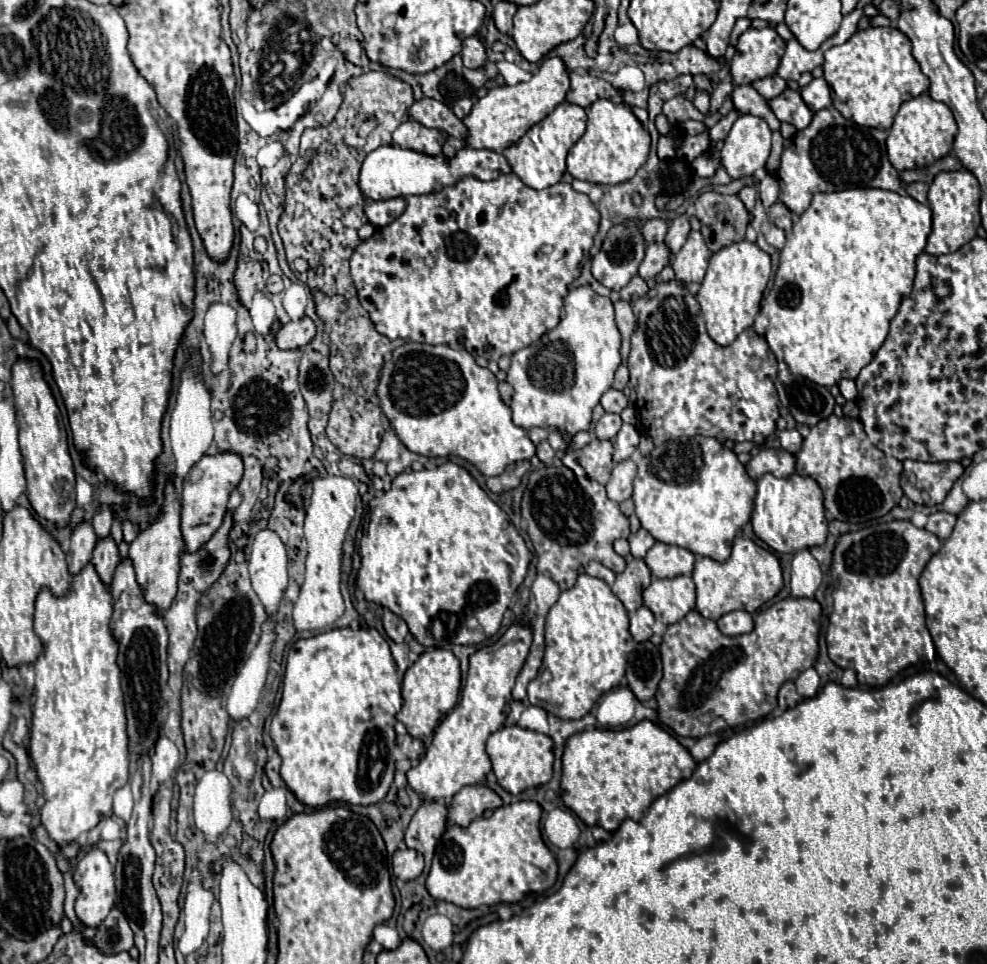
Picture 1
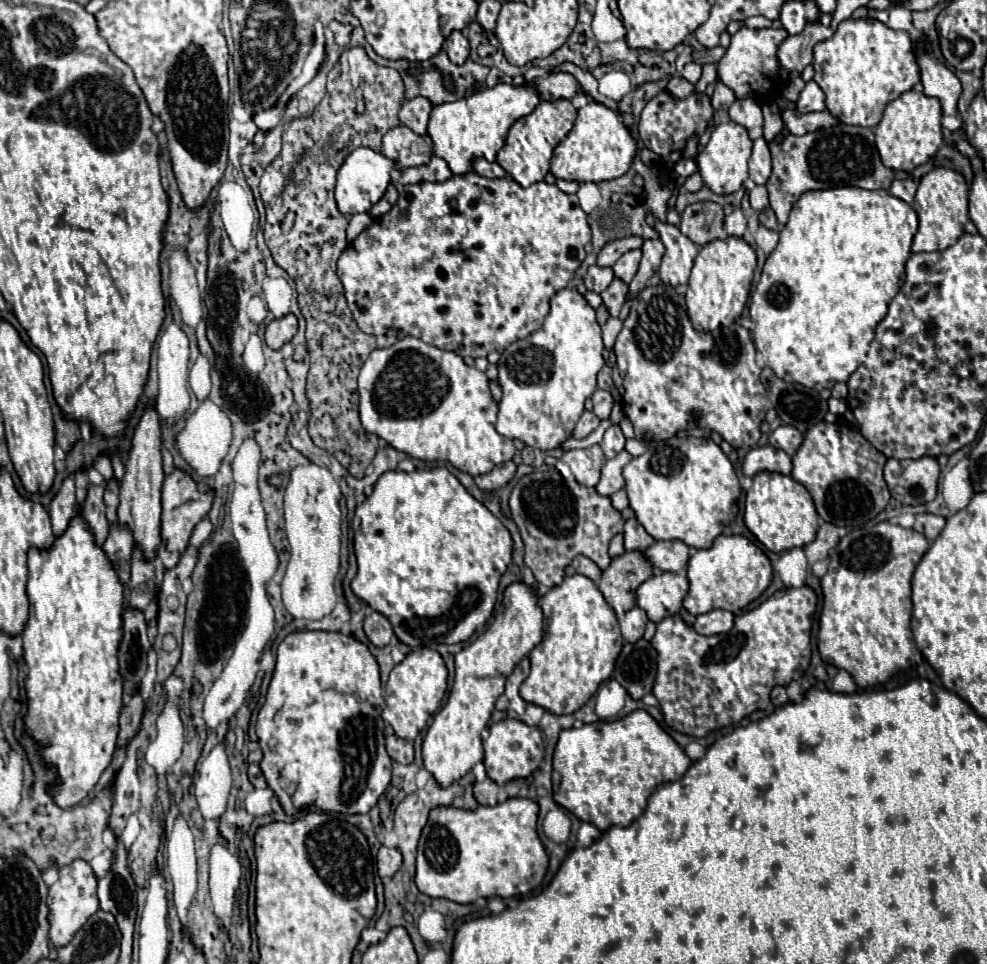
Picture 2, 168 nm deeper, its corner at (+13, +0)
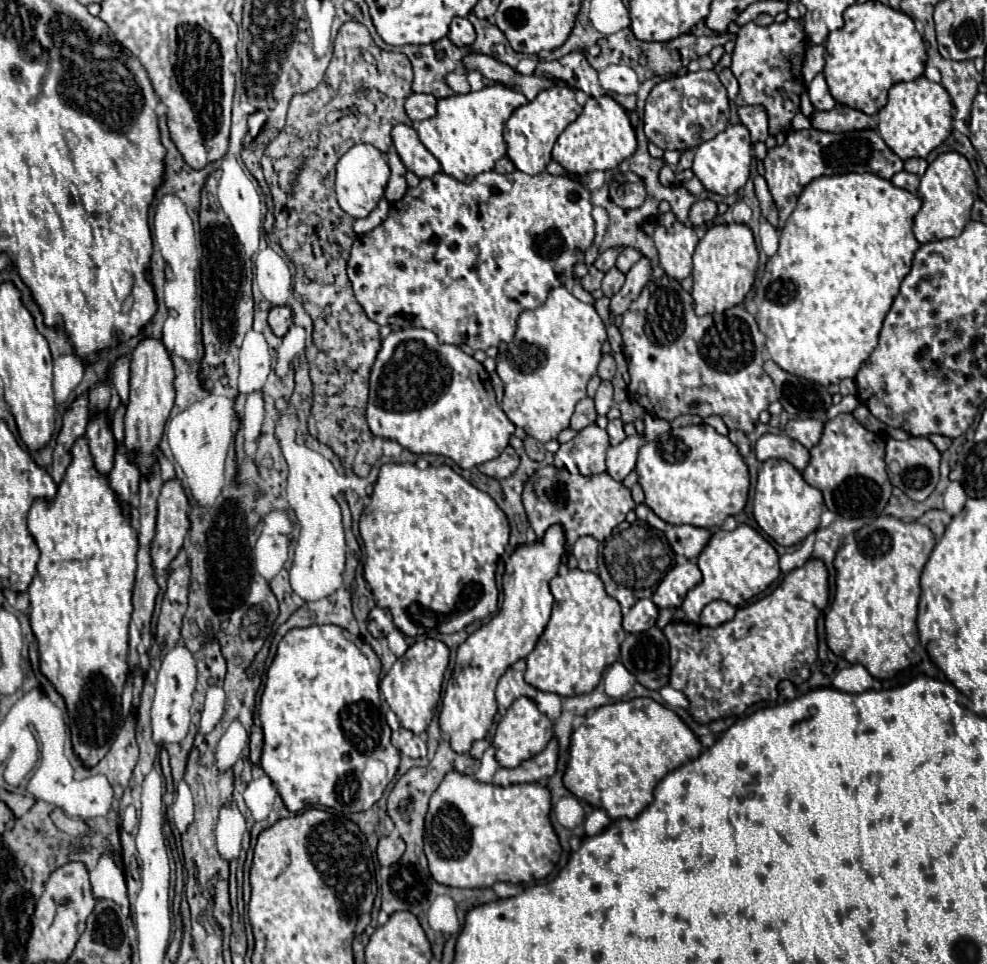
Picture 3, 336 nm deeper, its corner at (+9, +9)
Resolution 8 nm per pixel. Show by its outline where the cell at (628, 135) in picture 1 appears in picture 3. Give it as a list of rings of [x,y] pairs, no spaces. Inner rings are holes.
[[[601,96],[589,98],[579,118],[563,130],[563,134],[555,142],[553,160],[559,162],[567,172],[589,174],[593,170],[617,168],[623,160],[633,156],[635,150],[637,150],[637,136],[629,122],[627,110],[621,104],[617,104],[611,96]]]

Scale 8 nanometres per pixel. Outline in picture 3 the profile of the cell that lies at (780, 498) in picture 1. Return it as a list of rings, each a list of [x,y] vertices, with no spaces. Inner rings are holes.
[[[767,460],[763,462],[763,466],[759,468],[759,478],[757,478],[757,486],[755,486],[755,500],[753,500],[753,516],[757,520],[757,524],[761,526],[761,530],[771,536],[777,544],[781,546],[793,546],[799,544],[801,540],[805,540],[807,534],[815,532],[819,526],[819,518],[823,512],[823,496],[817,488],[809,486],[803,478],[801,472],[795,470],[789,462],[785,460]]]

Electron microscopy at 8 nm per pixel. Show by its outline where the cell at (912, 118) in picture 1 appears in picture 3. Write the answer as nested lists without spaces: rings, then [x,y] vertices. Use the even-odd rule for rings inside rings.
[[[921,76],[911,82],[899,82],[889,90],[889,102],[879,110],[877,130],[891,152],[897,154],[901,160],[909,160],[915,156],[927,158],[927,154],[951,134],[951,110],[951,98],[947,90],[941,84],[929,82],[925,76]]]

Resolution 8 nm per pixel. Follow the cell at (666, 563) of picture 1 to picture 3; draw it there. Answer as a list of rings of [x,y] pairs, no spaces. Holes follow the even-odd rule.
[[[681,524],[681,526],[669,526],[665,538],[677,556],[685,556],[687,560],[697,560],[697,556],[701,554],[703,546],[709,540],[709,532],[705,528]]]

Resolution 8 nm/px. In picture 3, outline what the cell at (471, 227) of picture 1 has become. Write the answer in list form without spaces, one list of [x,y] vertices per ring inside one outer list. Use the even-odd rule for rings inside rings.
[[[489,170],[489,172],[483,172],[477,178],[473,178],[473,182],[469,182],[469,184],[457,182],[453,176],[447,176],[443,172],[437,172],[433,178],[423,178],[419,182],[419,186],[407,188],[405,196],[391,204],[389,216],[381,226],[377,226],[375,230],[371,230],[355,240],[355,244],[351,248],[349,262],[347,262],[347,276],[351,280],[355,298],[361,304],[361,308],[365,310],[367,318],[377,322],[379,326],[399,324],[401,328],[411,328],[411,326],[425,328],[425,330],[435,332],[439,342],[445,342],[445,344],[461,346],[469,340],[469,346],[473,350],[487,350],[491,346],[499,346],[501,342],[511,342],[513,334],[517,330],[517,318],[521,316],[521,312],[543,306],[549,290],[563,286],[573,276],[575,264],[583,260],[585,250],[593,244],[595,222],[591,218],[593,206],[589,202],[589,196],[591,194],[579,182],[573,182],[565,176],[553,176],[549,172],[529,176],[519,170],[515,170],[511,174],[499,174],[499,172]]]

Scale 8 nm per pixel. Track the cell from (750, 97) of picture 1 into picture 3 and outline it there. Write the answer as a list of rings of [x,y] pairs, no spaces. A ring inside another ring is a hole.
[[[741,106],[739,118],[751,132],[751,142],[765,142],[769,130],[767,130],[767,114],[763,106]]]

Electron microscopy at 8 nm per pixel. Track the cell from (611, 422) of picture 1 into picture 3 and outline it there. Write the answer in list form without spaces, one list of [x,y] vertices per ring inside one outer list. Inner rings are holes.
[[[583,398],[577,406],[575,406],[575,414],[571,418],[571,428],[573,430],[583,430],[585,426],[589,426],[589,422],[595,422],[597,418],[597,410],[591,398]]]

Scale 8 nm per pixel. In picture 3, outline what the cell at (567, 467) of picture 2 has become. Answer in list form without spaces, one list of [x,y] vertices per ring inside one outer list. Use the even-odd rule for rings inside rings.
[[[591,424],[583,428],[571,442],[560,445],[554,454],[553,465],[559,472],[565,470],[567,474],[579,473],[583,476],[601,474],[605,472],[607,448],[609,448],[607,432],[597,424]]]

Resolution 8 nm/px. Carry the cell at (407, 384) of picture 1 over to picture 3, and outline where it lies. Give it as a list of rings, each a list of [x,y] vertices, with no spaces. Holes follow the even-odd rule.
[[[431,330],[391,332],[371,368],[367,422],[375,436],[397,440],[415,454],[441,454],[461,468],[497,458],[515,432],[495,400],[487,370],[459,346],[441,344]]]

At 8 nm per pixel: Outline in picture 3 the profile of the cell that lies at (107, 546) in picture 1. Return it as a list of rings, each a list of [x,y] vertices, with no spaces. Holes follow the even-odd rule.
[[[105,414],[97,416],[93,422],[87,424],[87,440],[93,456],[93,466],[101,476],[109,476],[113,470],[113,456],[115,456],[115,440],[107,426]]]

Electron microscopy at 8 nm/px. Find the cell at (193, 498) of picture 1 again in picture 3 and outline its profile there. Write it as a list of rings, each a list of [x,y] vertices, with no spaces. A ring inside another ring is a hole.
[[[179,478],[167,480],[159,496],[157,532],[151,546],[153,568],[157,570],[169,568],[169,564],[175,560],[191,528],[189,510],[191,510],[191,502],[183,490],[181,480]]]

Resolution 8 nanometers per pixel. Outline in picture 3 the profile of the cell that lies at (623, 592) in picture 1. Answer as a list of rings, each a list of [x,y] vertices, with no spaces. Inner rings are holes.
[[[623,521],[619,526],[615,527],[616,531],[605,545],[599,544],[599,557],[598,557],[598,575],[603,580],[605,588],[607,588],[607,594],[611,598],[615,598],[619,604],[621,604],[621,610],[623,612],[629,612],[629,608],[637,602],[635,598],[635,592],[633,590],[641,590],[641,588],[655,588],[663,574],[671,568],[671,548],[669,544],[663,540],[663,536],[659,536],[661,532],[657,532],[655,528],[647,526],[647,524],[630,524],[627,521]],[[627,529],[627,530],[626,530]],[[605,547],[605,563],[603,558],[603,550]],[[607,568],[609,572],[607,572]],[[613,576],[613,578],[611,578]],[[621,584],[623,586],[629,586],[629,588],[623,588],[621,590]],[[633,588],[633,590],[631,590]],[[627,594],[627,596],[625,596]]]

